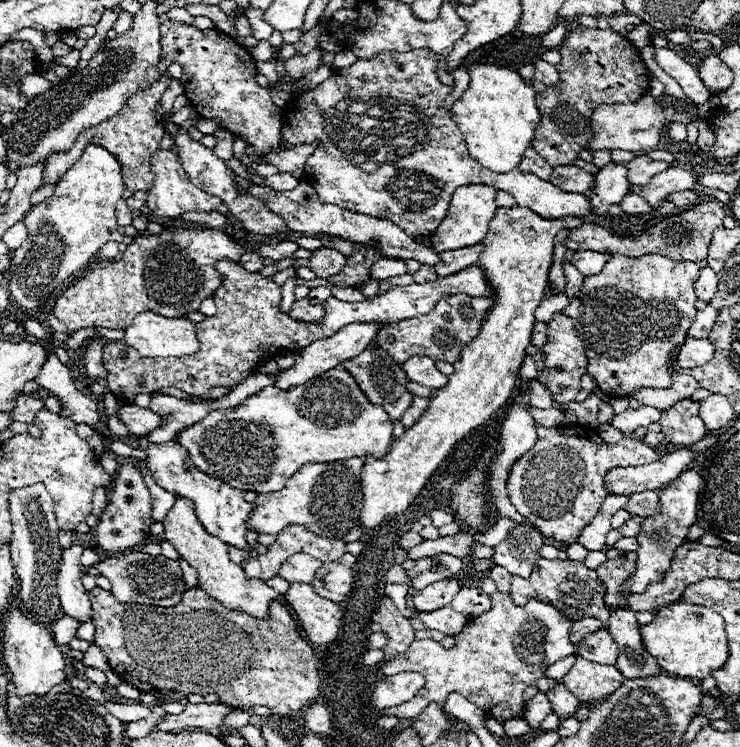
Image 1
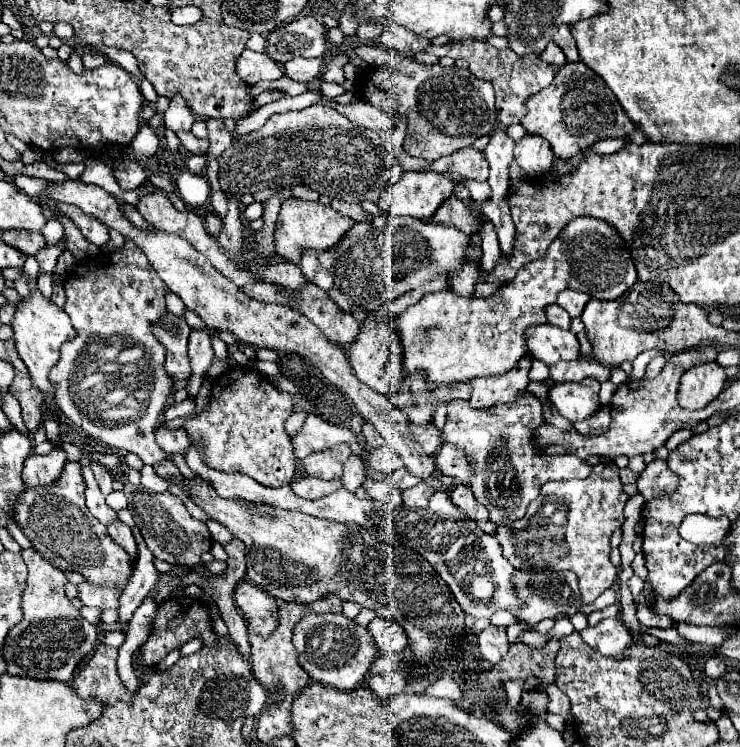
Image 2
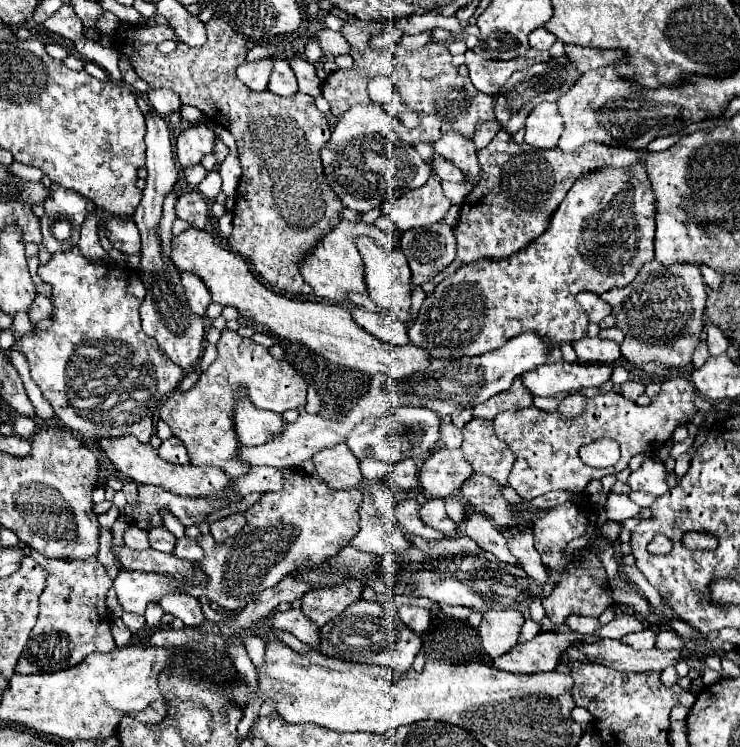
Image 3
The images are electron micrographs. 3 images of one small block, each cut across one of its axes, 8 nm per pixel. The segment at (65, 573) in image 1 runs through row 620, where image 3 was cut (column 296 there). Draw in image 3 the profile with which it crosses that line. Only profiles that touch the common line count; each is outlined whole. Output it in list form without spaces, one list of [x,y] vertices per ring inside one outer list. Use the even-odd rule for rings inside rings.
[[[272,58],[272,76],[268,82],[268,90],[278,96],[294,96],[298,92],[296,76],[286,60]]]

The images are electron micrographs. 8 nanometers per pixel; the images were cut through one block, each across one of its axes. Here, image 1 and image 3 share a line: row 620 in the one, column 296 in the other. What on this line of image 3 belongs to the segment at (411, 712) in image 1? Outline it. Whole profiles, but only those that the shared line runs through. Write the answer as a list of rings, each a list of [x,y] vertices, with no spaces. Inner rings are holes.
[[[284,470],[284,486],[278,492],[266,492],[262,498],[246,510],[246,526],[232,538],[224,542],[216,542],[212,534],[200,534],[196,542],[204,550],[204,558],[198,560],[202,574],[206,576],[206,582],[192,584],[184,582],[178,576],[172,574],[162,574],[162,572],[120,572],[118,578],[114,580],[114,590],[118,594],[118,602],[126,612],[134,614],[144,614],[146,606],[150,602],[158,602],[162,596],[170,592],[184,592],[192,594],[194,598],[208,598],[216,602],[222,610],[226,612],[238,612],[242,610],[248,602],[256,600],[266,588],[276,586],[284,576],[298,572],[306,566],[318,566],[326,562],[326,558],[332,558],[338,554],[342,546],[346,546],[356,534],[358,534],[358,506],[362,502],[362,492],[352,488],[352,490],[332,490],[328,488],[320,478],[312,474],[300,474],[296,470]]]

